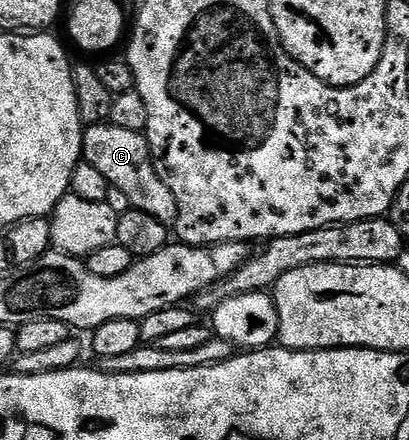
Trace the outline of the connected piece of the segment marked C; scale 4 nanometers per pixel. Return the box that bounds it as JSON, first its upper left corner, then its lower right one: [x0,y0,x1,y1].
[81,123,176,225]

